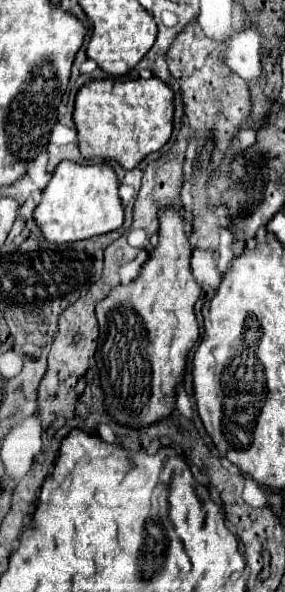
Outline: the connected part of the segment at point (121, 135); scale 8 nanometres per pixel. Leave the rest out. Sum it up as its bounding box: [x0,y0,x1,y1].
[74,79,172,171]

